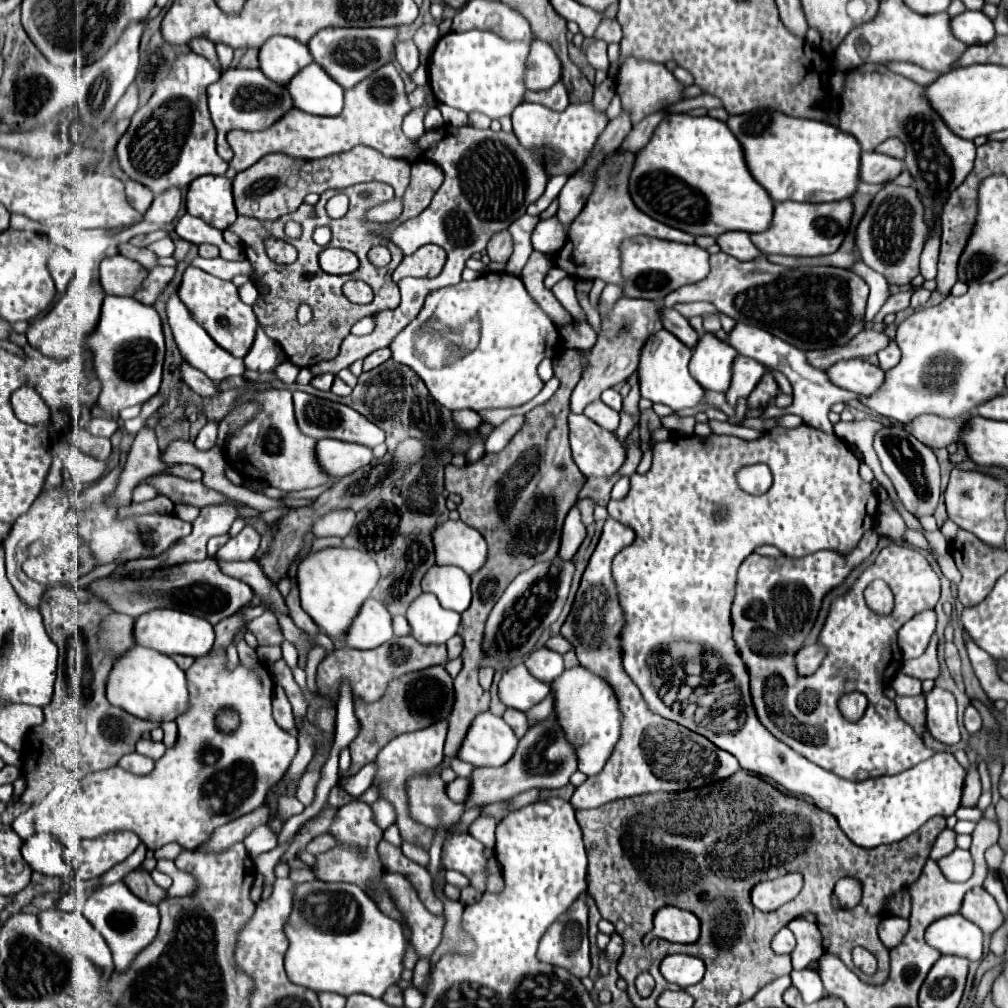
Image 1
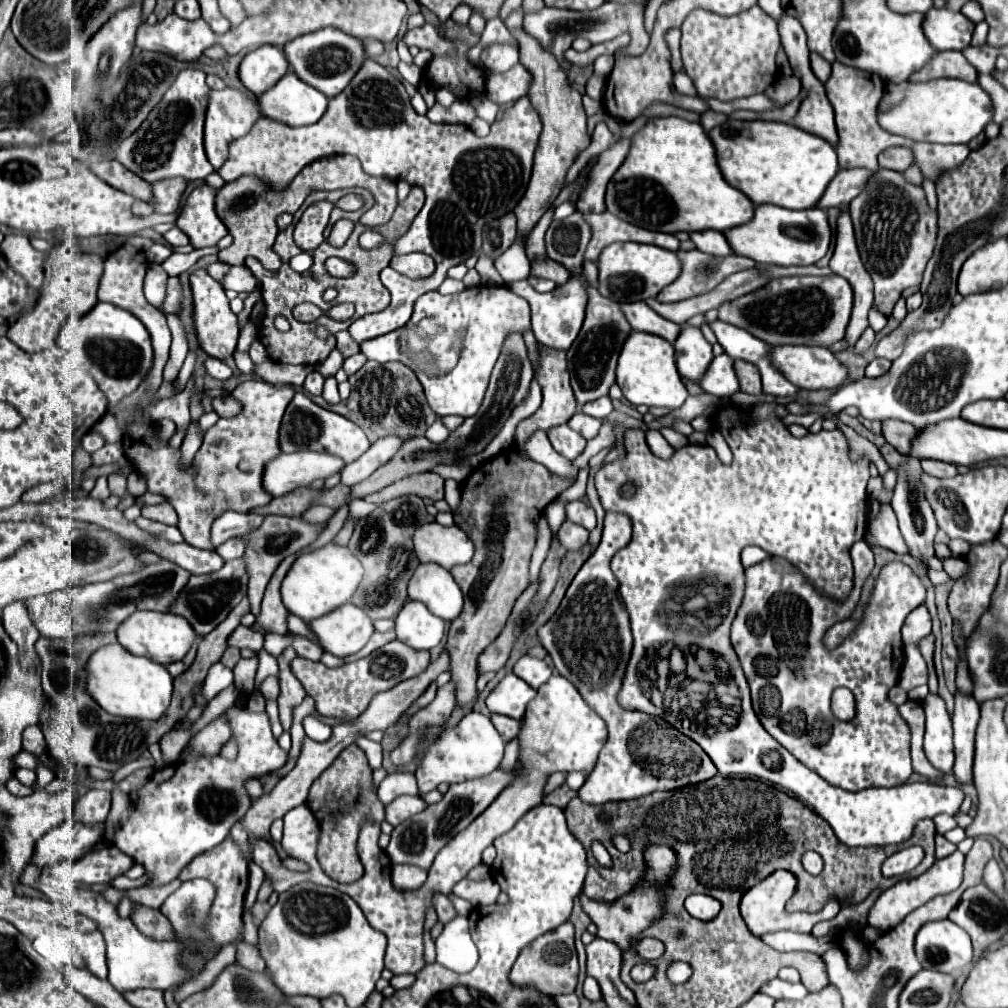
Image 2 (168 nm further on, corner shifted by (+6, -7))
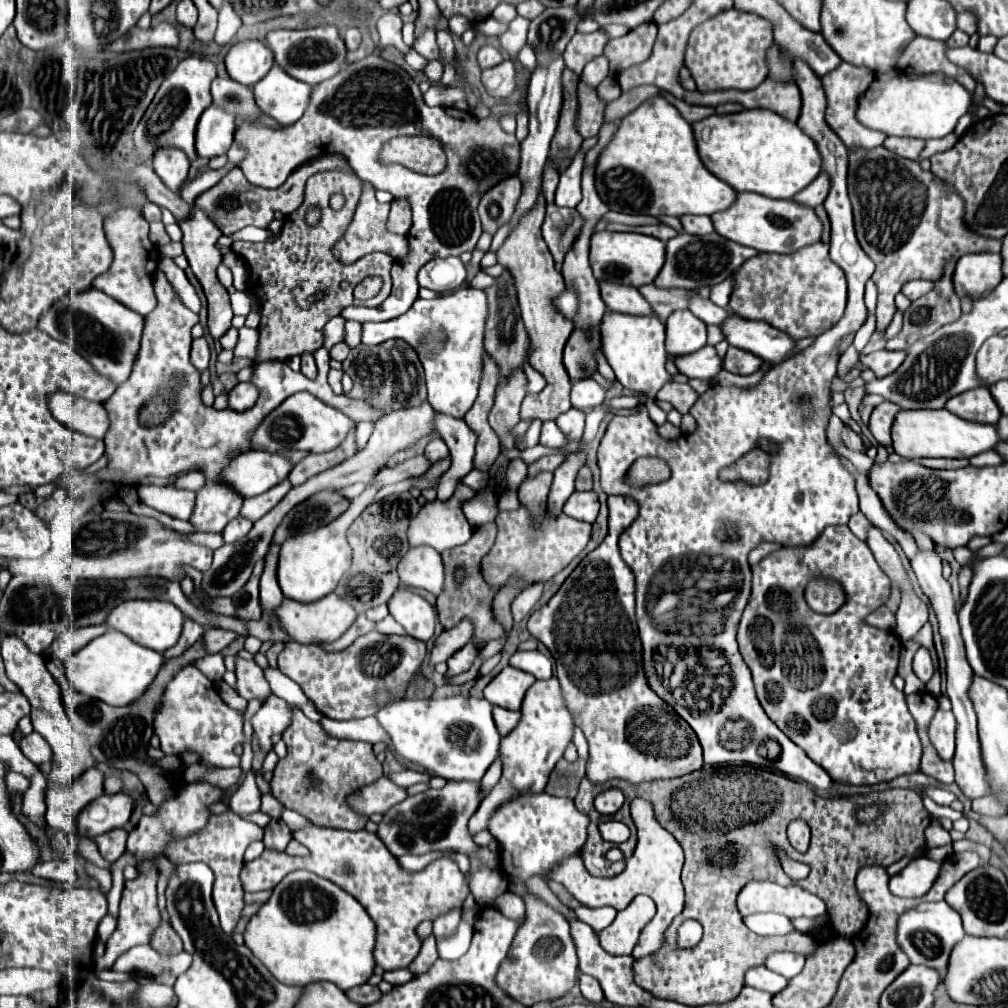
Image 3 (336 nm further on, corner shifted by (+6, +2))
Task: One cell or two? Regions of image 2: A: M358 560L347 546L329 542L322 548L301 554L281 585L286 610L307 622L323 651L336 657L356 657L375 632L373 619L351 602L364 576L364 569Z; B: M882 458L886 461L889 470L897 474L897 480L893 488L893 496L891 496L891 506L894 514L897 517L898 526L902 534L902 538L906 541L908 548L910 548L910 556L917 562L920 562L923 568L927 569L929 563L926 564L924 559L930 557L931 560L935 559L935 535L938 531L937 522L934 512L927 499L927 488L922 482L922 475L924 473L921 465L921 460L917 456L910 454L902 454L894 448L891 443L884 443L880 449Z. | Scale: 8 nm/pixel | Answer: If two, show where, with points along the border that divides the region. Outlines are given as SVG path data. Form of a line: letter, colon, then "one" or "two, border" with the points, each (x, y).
A: two, border (350, 602), (348, 601), (308, 623)
B: one

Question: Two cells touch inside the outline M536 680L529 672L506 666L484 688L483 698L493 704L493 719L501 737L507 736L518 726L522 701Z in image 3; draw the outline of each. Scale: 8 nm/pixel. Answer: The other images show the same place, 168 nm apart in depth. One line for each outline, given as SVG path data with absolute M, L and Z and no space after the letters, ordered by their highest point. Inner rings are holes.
M506 666L484 688L483 698L486 698L493 706L521 711L526 691L536 680L537 678L529 672L523 672L518 668L513 668L513 666Z
M493 706L493 719L501 737L510 734L520 722L521 711L506 710Z

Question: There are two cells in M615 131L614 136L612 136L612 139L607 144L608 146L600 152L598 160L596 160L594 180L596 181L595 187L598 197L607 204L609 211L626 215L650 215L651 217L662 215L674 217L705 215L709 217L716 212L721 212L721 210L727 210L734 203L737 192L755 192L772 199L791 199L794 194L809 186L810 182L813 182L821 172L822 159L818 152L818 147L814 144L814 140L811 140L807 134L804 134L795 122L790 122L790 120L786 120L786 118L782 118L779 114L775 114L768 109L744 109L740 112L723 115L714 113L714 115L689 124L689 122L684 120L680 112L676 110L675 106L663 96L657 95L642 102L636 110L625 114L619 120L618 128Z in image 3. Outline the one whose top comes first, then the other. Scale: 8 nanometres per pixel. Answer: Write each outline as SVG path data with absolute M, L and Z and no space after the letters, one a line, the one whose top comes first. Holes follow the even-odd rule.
M654 96L642 102L636 110L619 120L614 136L608 146L600 152L594 170L595 187L598 197L607 204L609 211L626 215L662 215L681 217L684 215L710 216L721 210L727 210L736 199L735 190L726 182L711 174L702 164L696 149L692 125L684 120L666 98Z
M744 109L733 114L710 115L692 122L702 164L735 192L755 192L772 199L791 199L821 172L818 147L795 122L768 109Z

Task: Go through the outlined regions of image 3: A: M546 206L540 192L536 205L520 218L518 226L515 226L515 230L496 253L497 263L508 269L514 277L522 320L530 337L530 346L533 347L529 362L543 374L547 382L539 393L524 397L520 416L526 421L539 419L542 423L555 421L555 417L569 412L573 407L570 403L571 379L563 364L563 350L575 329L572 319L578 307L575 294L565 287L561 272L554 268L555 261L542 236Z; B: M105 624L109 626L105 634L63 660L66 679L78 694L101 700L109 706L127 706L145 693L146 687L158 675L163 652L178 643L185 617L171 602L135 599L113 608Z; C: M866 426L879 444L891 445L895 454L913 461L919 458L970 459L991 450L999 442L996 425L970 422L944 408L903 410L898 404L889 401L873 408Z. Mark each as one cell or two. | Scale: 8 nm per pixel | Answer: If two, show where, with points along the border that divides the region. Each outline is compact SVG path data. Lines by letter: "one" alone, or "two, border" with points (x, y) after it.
A: two, border (566, 288), (554, 301), (554, 304), (565, 317), (571, 320)
B: two, border (109, 629), (122, 631), (137, 643), (162, 653)
C: two, border (900, 408), (891, 424), (891, 445)

